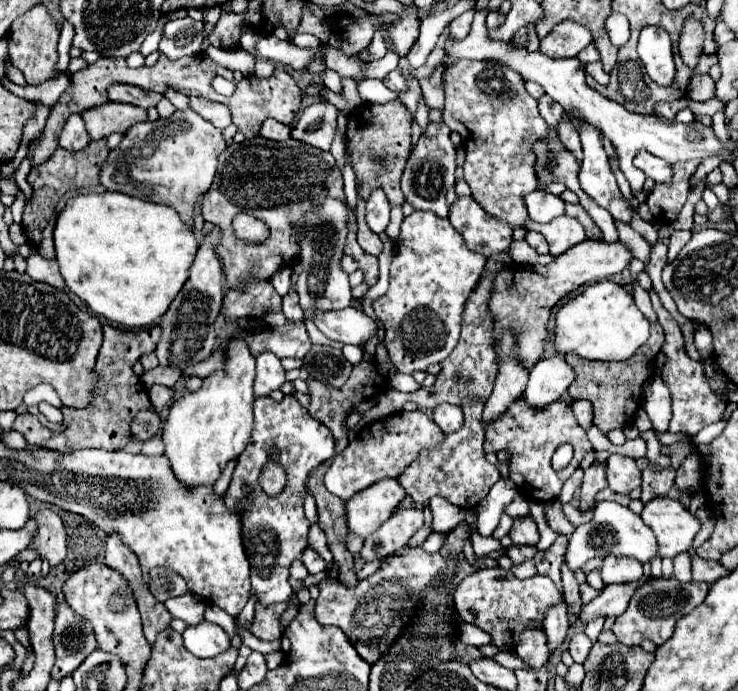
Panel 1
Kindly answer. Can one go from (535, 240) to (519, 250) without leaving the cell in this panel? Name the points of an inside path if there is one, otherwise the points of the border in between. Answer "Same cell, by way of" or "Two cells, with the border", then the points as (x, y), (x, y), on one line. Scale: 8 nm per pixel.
Two cells, with the border (525, 240), (528, 242), (528, 245), (530, 245), (530, 247), (532, 247), (532, 249), (535, 249), (538, 253), (541, 253), (542, 255), (549, 254)

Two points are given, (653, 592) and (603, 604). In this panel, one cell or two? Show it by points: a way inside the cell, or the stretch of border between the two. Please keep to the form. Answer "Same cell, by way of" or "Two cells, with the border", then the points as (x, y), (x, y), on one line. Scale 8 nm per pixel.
Two cells, with the border (617, 618), (624, 614), (634, 593), (640, 587), (647, 585), (647, 582), (655, 579)

